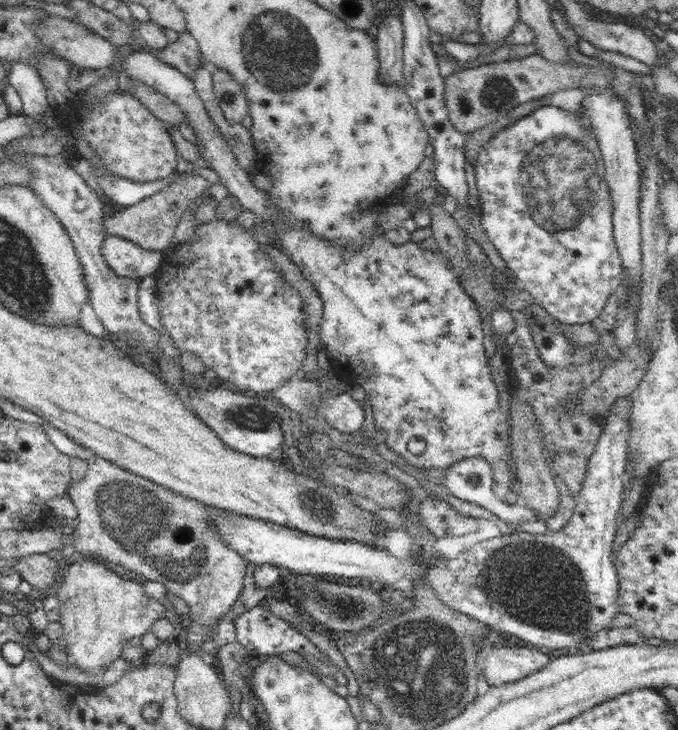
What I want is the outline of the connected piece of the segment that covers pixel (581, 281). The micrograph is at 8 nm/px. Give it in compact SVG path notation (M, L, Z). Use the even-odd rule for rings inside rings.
M542 106L534 110L532 114L526 114L512 126L498 132L494 138L490 138L488 144L482 146L482 152L476 162L476 186L482 200L482 228L488 236L488 240L494 244L494 248L500 252L500 256L506 260L512 274L518 278L520 290L526 290L530 298L536 302L538 312L548 312L552 318L560 320L562 324L592 324L606 308L608 298L612 294L620 294L624 272L622 272L622 260L618 246L614 242L614 224L612 224L612 196L608 182L604 180L604 156L600 152L598 140L590 136L576 118L574 112L566 112L556 106Z

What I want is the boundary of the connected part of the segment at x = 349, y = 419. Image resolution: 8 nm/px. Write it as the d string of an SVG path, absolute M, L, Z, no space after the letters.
M340 394L330 400L320 396L320 412L326 416L326 422L342 434L358 432L364 422L362 406L358 406L358 402L348 394Z

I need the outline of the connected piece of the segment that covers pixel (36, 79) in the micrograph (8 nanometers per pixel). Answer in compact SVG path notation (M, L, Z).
M6 62L8 64L8 80L10 86L14 86L24 102L24 114L28 118L36 118L42 116L48 108L48 96L46 96L46 88L42 82L42 76L38 74L36 66L32 64L24 64L24 62Z

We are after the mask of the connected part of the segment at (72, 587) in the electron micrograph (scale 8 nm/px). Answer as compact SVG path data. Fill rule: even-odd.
M82 558L74 564L64 564L58 590L60 600L60 626L64 652L70 662L82 672L104 672L114 660L122 658L124 646L132 638L140 638L150 632L154 620L164 614L164 606L144 596L142 584L122 580L104 568L96 558Z

